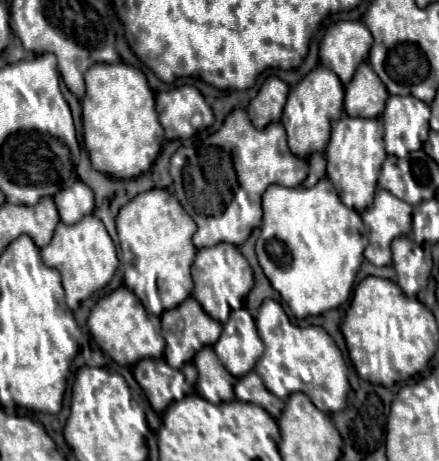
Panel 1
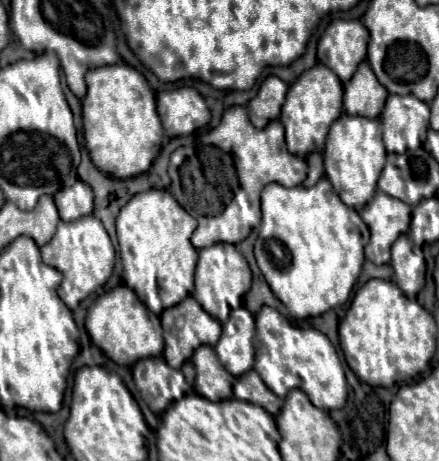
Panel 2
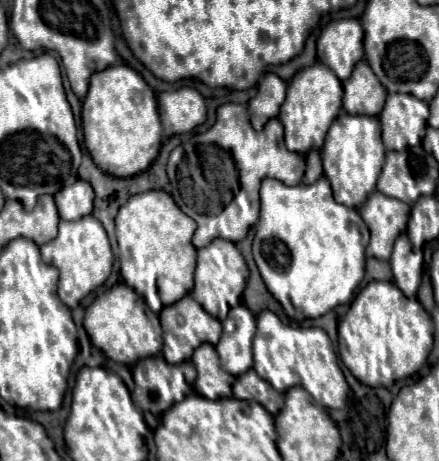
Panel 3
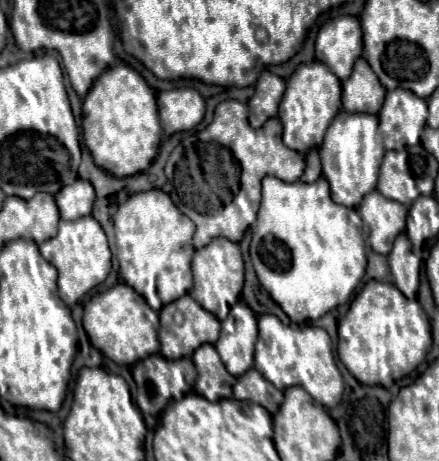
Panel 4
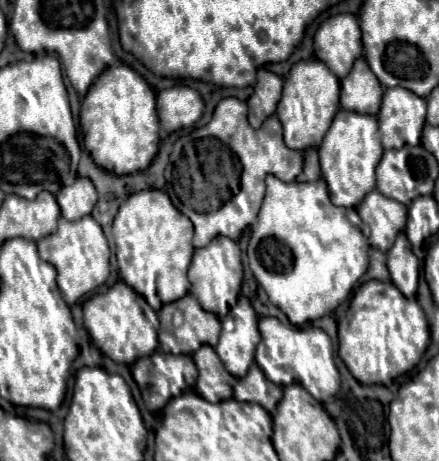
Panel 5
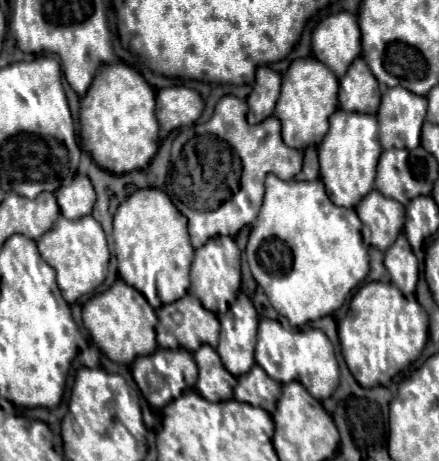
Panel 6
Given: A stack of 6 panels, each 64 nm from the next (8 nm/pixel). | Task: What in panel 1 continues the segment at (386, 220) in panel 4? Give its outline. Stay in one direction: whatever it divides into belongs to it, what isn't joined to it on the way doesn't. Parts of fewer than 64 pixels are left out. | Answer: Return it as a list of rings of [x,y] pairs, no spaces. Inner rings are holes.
[[[376,190],[374,208],[362,214],[362,220],[369,232],[369,242],[364,250],[364,258],[374,266],[392,264],[390,244],[398,236],[408,236],[412,232],[412,206],[388,190]]]

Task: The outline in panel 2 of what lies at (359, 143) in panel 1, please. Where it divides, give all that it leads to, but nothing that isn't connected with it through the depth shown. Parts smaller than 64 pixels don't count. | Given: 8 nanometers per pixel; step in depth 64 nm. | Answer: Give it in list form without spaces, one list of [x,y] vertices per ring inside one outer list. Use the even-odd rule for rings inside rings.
[[[344,112],[332,124],[324,148],[324,168],[336,194],[346,206],[362,210],[372,200],[384,162],[386,162],[386,150],[382,144],[382,124],[378,118],[348,116]]]

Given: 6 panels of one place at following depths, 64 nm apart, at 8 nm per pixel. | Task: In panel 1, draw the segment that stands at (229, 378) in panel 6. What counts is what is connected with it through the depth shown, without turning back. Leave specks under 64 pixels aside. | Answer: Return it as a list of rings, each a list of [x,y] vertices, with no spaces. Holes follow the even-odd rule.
[[[208,346],[194,356],[194,366],[198,370],[196,392],[212,404],[222,404],[234,398],[236,378],[220,364],[216,352]]]

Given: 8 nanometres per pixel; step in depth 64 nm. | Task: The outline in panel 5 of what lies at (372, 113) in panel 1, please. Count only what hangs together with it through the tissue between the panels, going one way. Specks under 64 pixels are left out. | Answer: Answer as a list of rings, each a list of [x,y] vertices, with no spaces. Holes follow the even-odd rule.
[[[358,58],[352,72],[342,80],[340,104],[344,110],[360,114],[378,114],[384,88],[368,68],[364,58]]]

